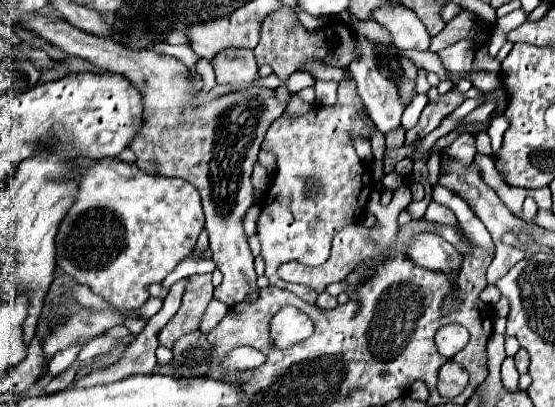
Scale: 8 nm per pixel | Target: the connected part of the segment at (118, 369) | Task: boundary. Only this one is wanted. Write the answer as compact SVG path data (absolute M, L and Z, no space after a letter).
M180 279L180 281L176 281L172 287L170 287L170 291L168 291L168 295L166 295L166 299L164 299L164 305L162 305L162 309L154 315L154 317L150 317L148 319L148 323L146 323L146 327L144 327L144 331L140 333L140 335L136 335L134 337L134 341L126 347L126 351L122 353L122 357L120 357L120 361L116 361L114 365L110 365L110 367L106 367L106 369L100 369L100 371L92 371L90 375L86 375L86 377L82 377L78 383L76 383L76 387L92 387L92 385L106 385L106 383L114 383L114 381L120 381L120 379L124 379L124 377L128 377L128 375L134 375L134 373L152 373L154 371L154 367L156 367L156 349L158 349L158 339L156 339L156 335L160 333L160 329L176 315L176 311L180 309L182 295L184 295L184 289L186 289L186 285L188 285L188 279Z

